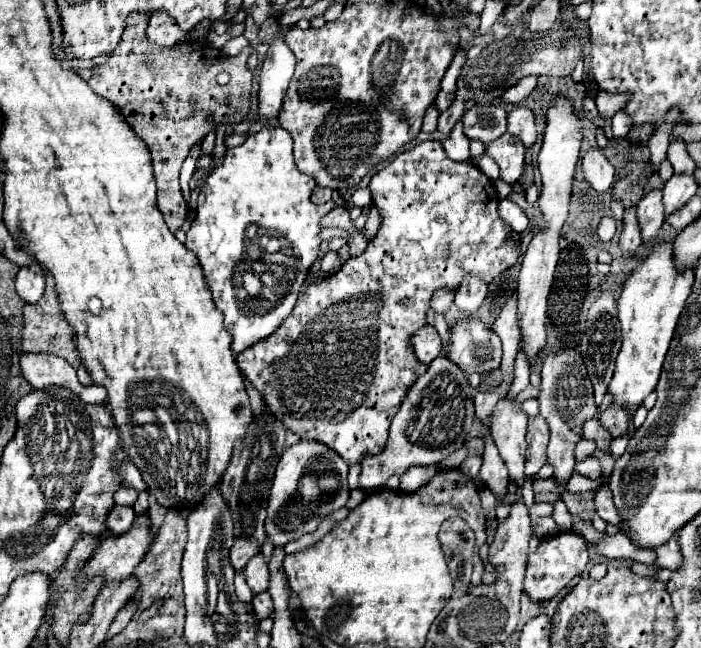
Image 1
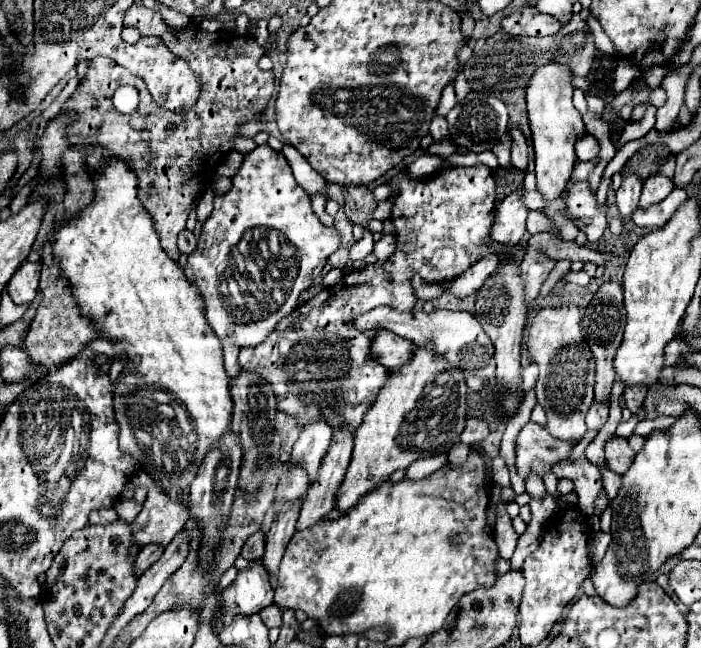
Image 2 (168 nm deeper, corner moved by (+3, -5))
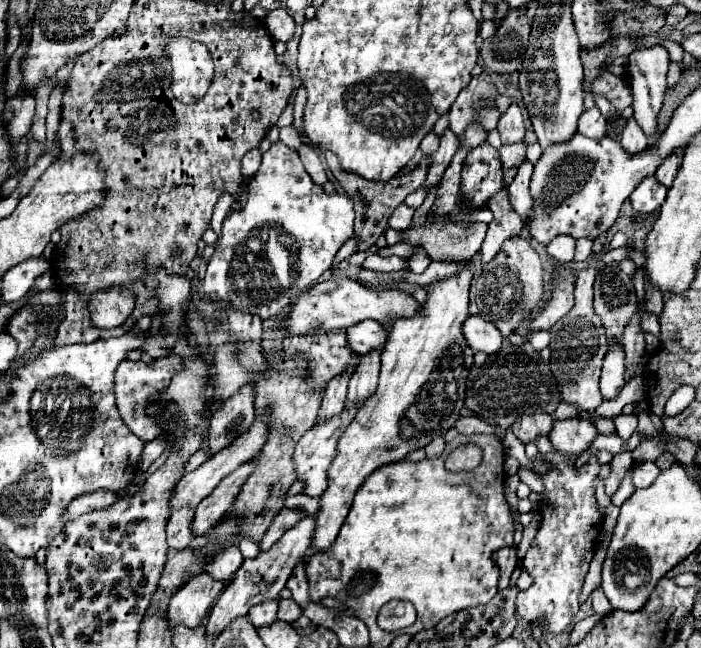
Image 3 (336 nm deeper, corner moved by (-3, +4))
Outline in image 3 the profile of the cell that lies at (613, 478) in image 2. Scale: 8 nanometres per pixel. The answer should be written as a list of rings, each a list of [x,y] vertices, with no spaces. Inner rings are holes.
[[[652,460],[634,466],[632,468],[632,484],[636,484],[636,488],[650,486],[650,482],[654,482],[654,478],[658,476],[658,470],[660,468]]]

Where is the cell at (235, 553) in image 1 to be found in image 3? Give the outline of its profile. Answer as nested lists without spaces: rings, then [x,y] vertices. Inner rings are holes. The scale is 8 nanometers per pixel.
[[[282,508],[282,510],[274,516],[274,520],[270,522],[268,530],[264,532],[264,536],[262,536],[260,544],[258,544],[260,550],[262,550],[262,552],[270,550],[270,548],[276,544],[276,540],[284,534],[284,530],[290,528],[290,526],[294,526],[294,522],[298,522],[298,518],[302,518],[302,514],[304,514],[304,512],[300,512],[300,510]]]

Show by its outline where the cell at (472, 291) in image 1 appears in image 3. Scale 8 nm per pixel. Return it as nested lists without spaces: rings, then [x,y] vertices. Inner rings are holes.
[[[506,190],[498,192],[490,202],[488,208],[494,212],[494,220],[490,222],[488,234],[484,238],[484,244],[480,248],[480,260],[482,264],[488,264],[496,258],[496,254],[502,250],[502,244],[508,238],[514,238],[524,228],[524,222],[512,212],[512,206],[508,202]]]

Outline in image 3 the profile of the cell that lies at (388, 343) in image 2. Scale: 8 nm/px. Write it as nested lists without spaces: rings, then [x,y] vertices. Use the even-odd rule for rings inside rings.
[[[366,320],[360,326],[354,326],[348,330],[350,348],[358,354],[368,354],[370,350],[382,350],[388,340],[388,330],[374,320]]]

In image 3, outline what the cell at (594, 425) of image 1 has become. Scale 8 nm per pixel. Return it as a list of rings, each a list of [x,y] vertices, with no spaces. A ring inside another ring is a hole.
[[[614,346],[614,350],[608,350],[602,366],[602,378],[600,378],[600,394],[604,400],[614,400],[622,386],[622,346]]]

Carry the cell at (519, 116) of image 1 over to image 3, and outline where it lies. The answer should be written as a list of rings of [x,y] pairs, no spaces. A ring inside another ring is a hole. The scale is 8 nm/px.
[[[514,142],[510,146],[502,146],[498,152],[500,152],[500,160],[502,160],[502,170],[504,170],[504,182],[508,186],[514,180],[518,166],[526,160],[526,144]]]

